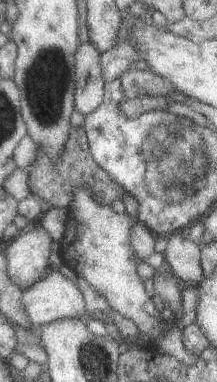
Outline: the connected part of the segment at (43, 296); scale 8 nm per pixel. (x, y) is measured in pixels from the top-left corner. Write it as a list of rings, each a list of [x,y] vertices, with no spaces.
[[[51,269],[41,281],[23,291],[21,305],[36,329],[85,314],[85,300],[76,281],[67,279],[56,269]]]

